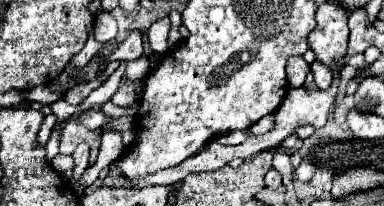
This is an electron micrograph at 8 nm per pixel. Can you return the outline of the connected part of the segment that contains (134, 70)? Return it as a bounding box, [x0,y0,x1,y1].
[123,57,149,81]

